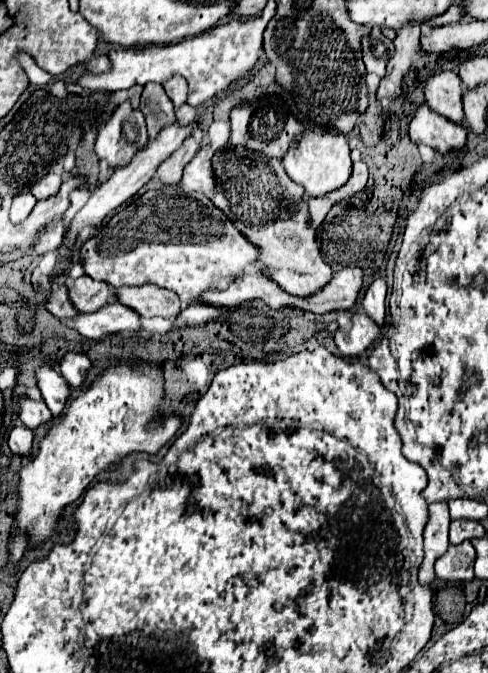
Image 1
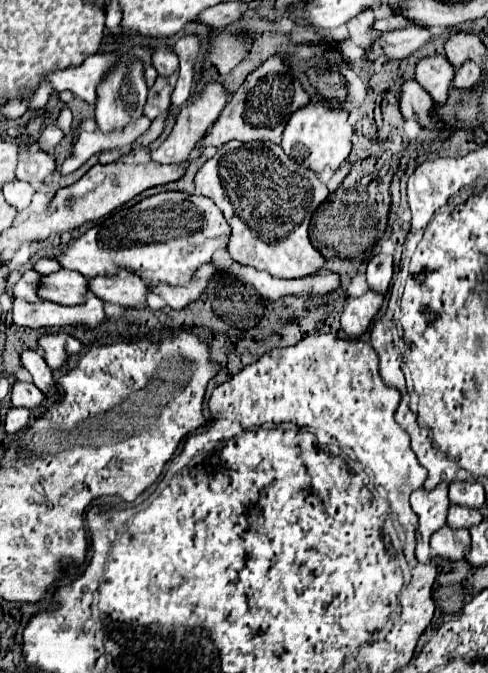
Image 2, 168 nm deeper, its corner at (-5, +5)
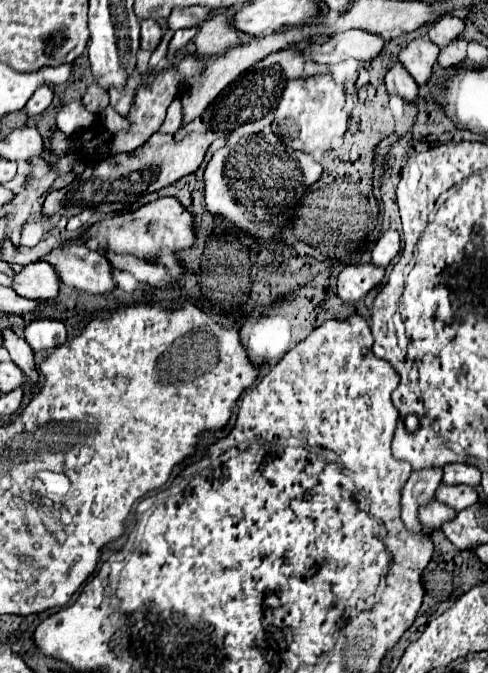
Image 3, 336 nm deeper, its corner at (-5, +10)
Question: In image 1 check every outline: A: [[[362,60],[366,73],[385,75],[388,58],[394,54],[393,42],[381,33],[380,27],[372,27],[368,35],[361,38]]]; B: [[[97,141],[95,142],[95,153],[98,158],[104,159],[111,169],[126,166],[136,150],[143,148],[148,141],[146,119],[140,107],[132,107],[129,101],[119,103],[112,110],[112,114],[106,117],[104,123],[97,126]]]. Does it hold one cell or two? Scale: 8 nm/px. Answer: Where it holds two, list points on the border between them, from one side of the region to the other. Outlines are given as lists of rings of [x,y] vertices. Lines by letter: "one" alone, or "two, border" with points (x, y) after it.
A: one
B: one

